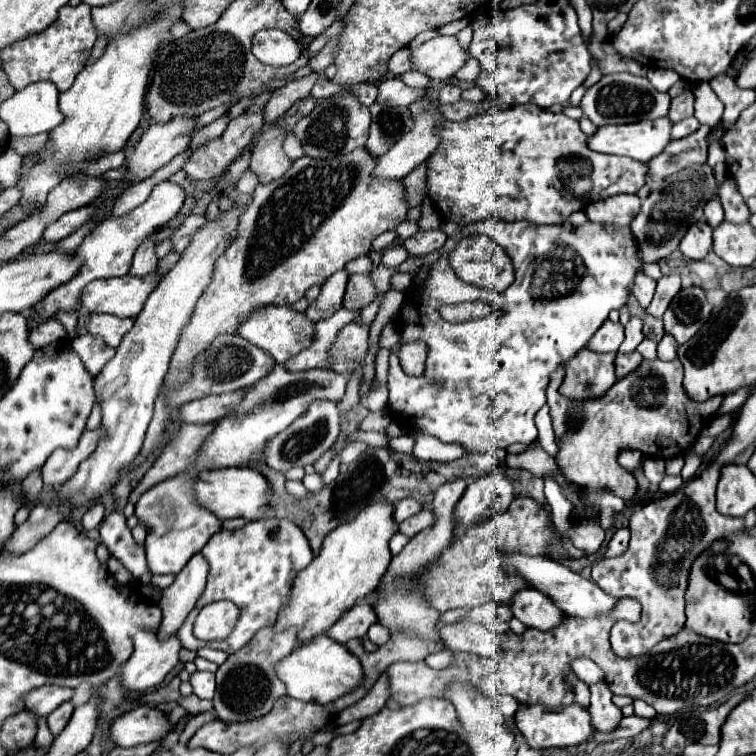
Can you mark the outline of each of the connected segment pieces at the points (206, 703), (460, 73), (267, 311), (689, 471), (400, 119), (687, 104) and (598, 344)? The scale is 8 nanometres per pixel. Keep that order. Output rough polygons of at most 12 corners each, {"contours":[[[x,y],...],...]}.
{"contours":[[[195,694],[179,704],[191,715],[213,708],[211,700],[201,700]],[[475,58],[457,70],[455,78],[463,82],[477,80],[481,66]],[[269,306],[239,336],[285,364],[313,340],[313,322],[293,306]],[[695,452],[685,454],[681,470],[683,484],[697,474],[705,456]],[[373,104],[365,146],[381,156],[413,128],[405,106]],[[693,94],[671,98],[667,118],[677,124],[693,116]],[[605,320],[587,348],[597,354],[617,352],[623,326]]]}

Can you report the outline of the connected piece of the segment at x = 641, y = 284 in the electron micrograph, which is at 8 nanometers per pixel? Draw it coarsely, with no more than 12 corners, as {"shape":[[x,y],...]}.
{"shape":[[639,274],[631,290],[639,306],[647,308],[653,292],[655,280]]}

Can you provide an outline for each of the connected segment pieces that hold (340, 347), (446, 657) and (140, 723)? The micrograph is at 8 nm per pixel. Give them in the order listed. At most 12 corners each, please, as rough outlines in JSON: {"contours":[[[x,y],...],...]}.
{"contours":[[[357,318],[339,330],[329,350],[335,372],[365,362],[369,324]],[[449,648],[433,652],[425,658],[431,668],[443,670],[455,662]],[[149,706],[117,716],[115,746],[131,748],[169,734],[167,716]]]}

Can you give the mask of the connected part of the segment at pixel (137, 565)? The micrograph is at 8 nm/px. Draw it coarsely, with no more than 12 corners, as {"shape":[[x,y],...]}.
{"shape":[[127,518],[101,522],[103,544],[141,584],[151,584],[145,548],[133,540]]}

